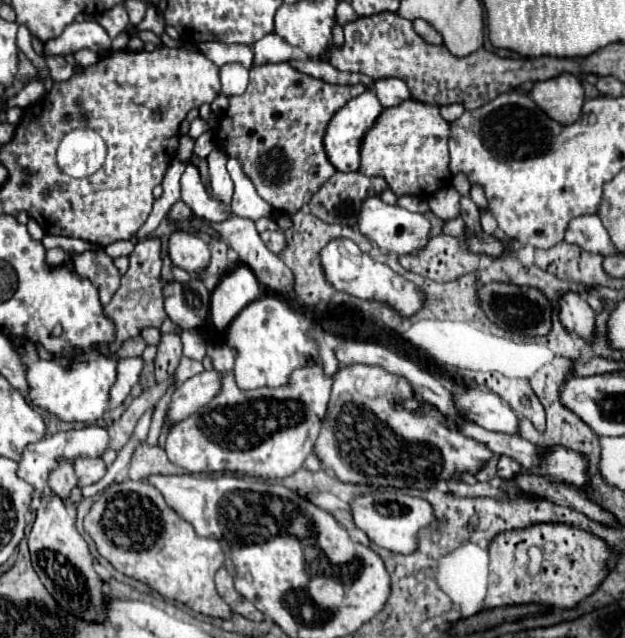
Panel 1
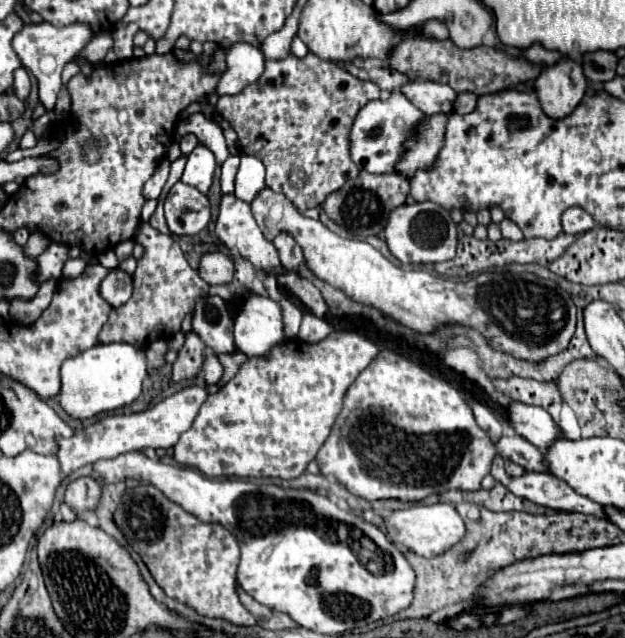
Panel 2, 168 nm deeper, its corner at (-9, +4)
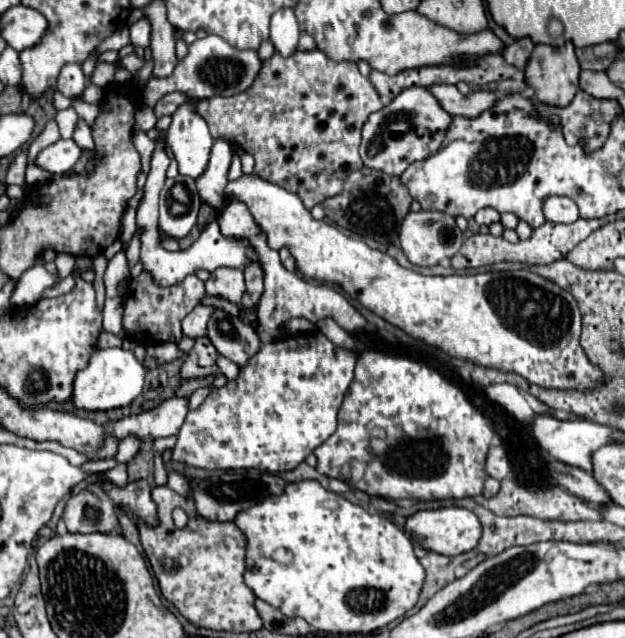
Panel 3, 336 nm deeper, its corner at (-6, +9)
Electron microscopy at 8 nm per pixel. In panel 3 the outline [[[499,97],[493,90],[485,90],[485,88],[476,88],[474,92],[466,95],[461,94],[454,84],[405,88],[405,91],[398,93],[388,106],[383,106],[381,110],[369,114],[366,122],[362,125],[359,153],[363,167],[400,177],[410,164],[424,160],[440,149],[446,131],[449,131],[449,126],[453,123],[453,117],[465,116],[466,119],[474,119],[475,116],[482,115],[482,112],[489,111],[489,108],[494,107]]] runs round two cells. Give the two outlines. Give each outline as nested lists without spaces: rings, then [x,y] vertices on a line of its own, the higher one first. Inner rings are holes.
[[[433,84],[427,90],[445,112],[453,117],[465,116],[466,119],[474,119],[475,116],[482,115],[482,112],[489,111],[500,97],[493,90],[485,88],[476,88],[474,92],[461,94],[454,84]]]
[[[427,87],[405,88],[405,91],[398,93],[388,106],[383,106],[381,110],[369,114],[362,125],[359,153],[363,167],[400,177],[410,164],[424,160],[440,149],[451,123],[453,123],[453,116],[440,107],[436,98],[428,92]]]

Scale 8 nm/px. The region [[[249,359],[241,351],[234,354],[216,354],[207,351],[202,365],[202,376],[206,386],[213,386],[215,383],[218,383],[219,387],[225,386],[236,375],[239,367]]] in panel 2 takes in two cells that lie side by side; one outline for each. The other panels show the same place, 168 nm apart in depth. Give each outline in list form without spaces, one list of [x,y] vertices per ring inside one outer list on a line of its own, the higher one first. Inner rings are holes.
[[[207,351],[202,365],[202,376],[206,381],[206,386],[213,386],[221,380],[226,373],[224,365],[218,359],[218,354]]]
[[[238,351],[234,352],[234,354],[218,354],[218,359],[220,359],[226,370],[223,378],[218,381],[219,387],[223,387],[236,375],[239,367],[250,358],[245,353]]]

